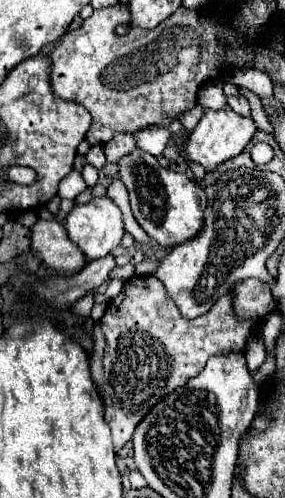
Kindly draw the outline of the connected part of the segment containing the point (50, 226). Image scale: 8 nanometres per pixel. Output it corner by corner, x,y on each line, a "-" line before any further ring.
38,220
30,228
30,240
32,254
56,272
70,274
86,264
84,254
70,242
64,226
56,220

